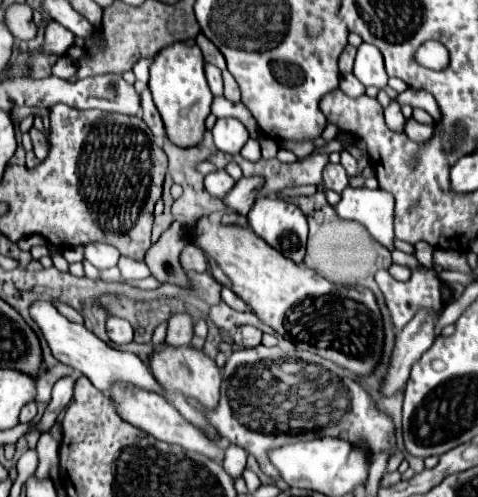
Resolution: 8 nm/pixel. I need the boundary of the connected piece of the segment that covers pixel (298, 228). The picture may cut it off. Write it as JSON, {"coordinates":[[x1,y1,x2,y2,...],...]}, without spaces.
{"coordinates":[[257,198,255,206,247,214,247,218,249,218,249,228,259,238,269,242,275,250,279,250,283,256,291,258,293,262,297,262,297,264,303,262,305,244,307,244,307,218,295,204,281,200,281,198]]}

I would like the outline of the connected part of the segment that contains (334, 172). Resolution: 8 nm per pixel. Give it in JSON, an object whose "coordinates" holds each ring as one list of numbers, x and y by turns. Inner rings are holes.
{"coordinates":[[327,164,325,170,323,170,323,184,325,188,329,190,335,190,335,192,343,192,343,188,349,184,349,178,343,170,341,164]]}

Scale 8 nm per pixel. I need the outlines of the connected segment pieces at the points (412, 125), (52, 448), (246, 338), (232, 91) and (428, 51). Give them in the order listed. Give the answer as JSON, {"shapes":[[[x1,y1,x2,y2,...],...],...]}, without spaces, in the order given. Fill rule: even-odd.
{"shapes":[[[407,118,405,120,405,126,403,126,403,132,415,140,415,142,427,142,431,136,433,136,433,126,427,126,427,124,419,124,415,118]],[[43,432,39,442,37,442,37,456,39,456,39,464,37,464,37,472,35,476,39,480,49,478,49,470,57,464,57,442,51,438,49,432]],[[239,326,237,332,233,334,233,340,237,346,245,346,245,348,253,348,261,344,261,336,263,332,253,328,253,326]],[[223,72,223,96,231,102,239,102,241,100,241,92,239,86,235,82,235,78,229,72]],[[429,40,419,47,415,54,415,60,425,68,443,70,449,64,449,54,447,54,445,46,441,46,441,42]]]}

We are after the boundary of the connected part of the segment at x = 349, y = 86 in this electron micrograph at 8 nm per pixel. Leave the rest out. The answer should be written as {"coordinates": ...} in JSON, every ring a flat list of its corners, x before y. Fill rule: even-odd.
{"coordinates":[[353,72,341,76,339,88,341,88,345,94,349,94,349,96,361,96,361,94,365,94,365,86,353,76]]}

